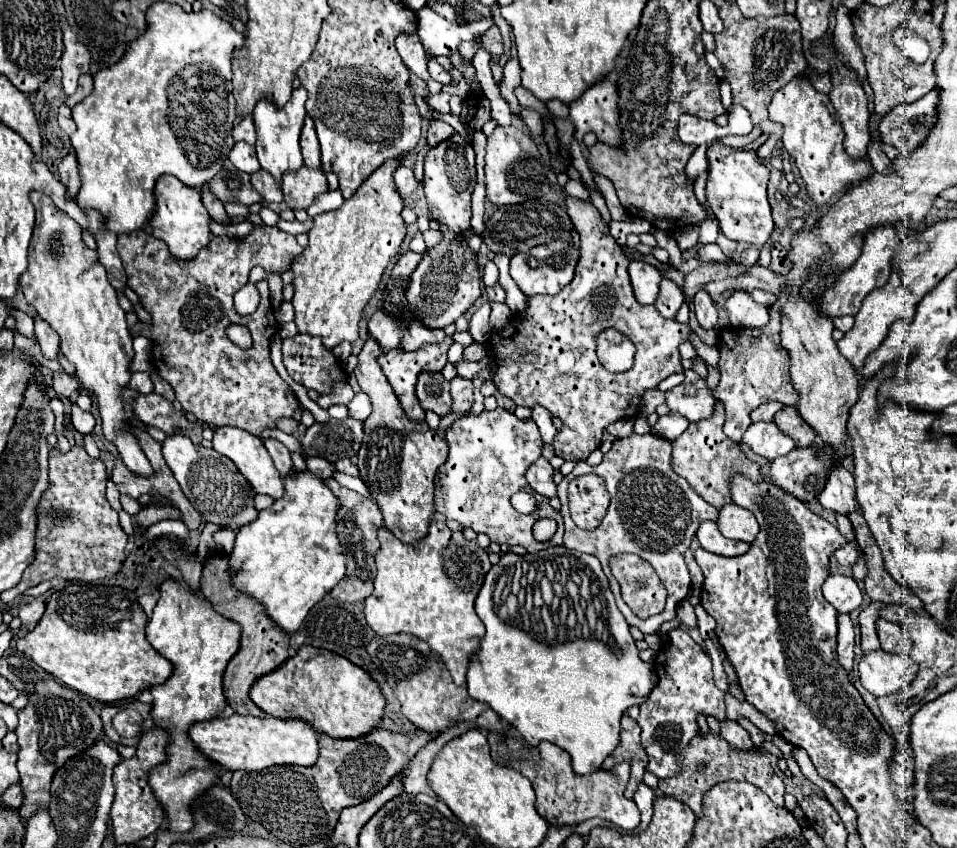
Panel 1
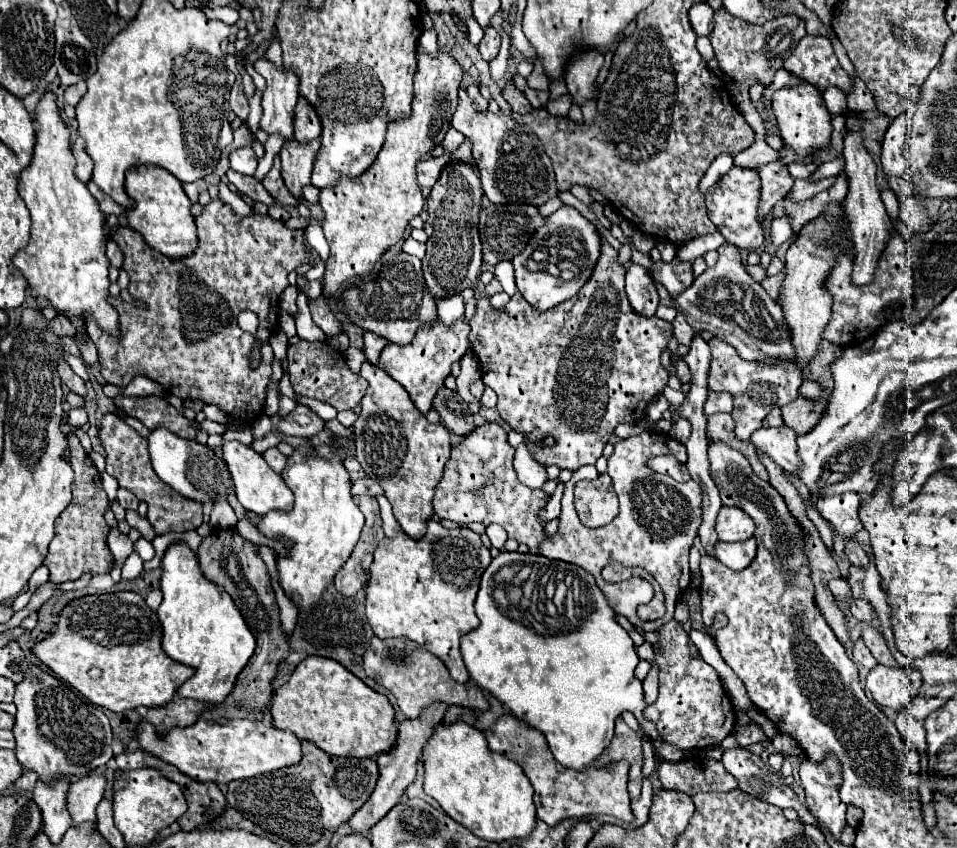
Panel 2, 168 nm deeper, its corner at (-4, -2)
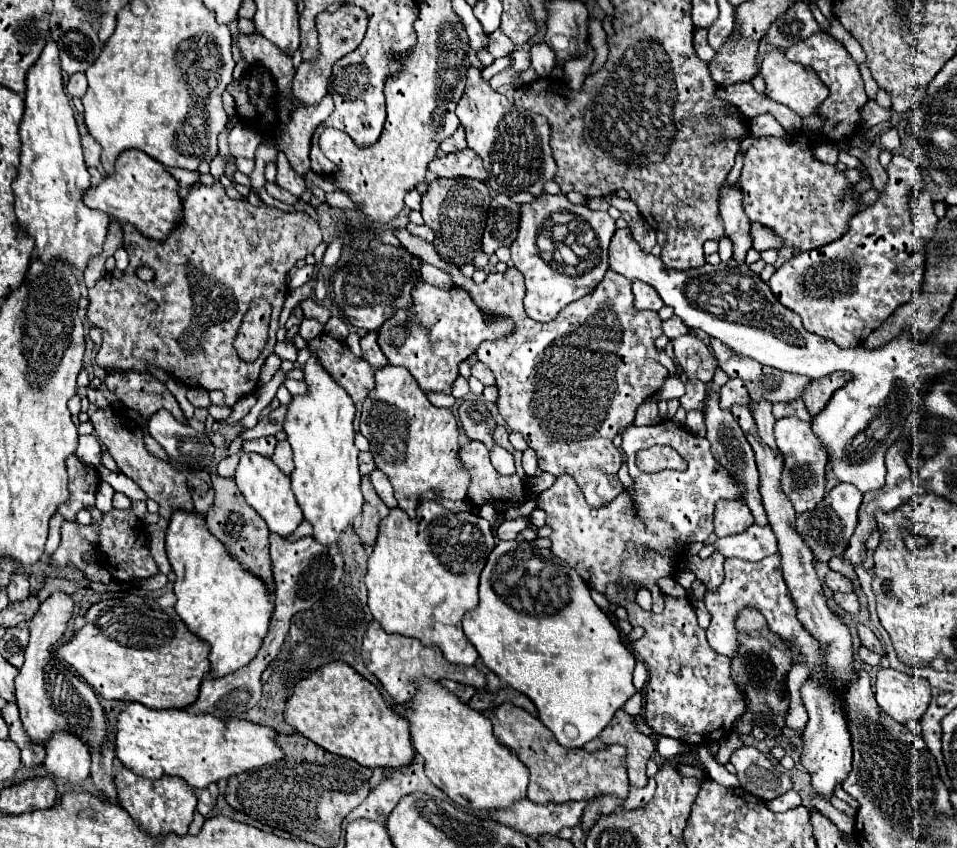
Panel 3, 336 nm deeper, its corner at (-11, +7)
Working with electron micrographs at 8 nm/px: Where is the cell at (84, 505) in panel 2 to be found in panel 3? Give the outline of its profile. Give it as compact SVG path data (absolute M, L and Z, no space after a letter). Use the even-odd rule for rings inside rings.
M76 455L68 457L68 487L70 499L60 505L58 513L66 521L76 521L78 511L96 505L96 493L100 485L100 473L96 467L82 463Z

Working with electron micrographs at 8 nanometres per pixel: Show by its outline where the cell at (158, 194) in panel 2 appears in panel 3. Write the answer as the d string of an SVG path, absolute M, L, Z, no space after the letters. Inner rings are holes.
M130 149L118 157L116 173L112 177L104 177L98 187L90 187L90 191L84 195L84 203L92 209L108 213L112 219L132 223L136 229L140 229L140 233L144 233L144 237L166 241L184 219L184 201L178 195L178 189L180 183L160 161L142 151Z

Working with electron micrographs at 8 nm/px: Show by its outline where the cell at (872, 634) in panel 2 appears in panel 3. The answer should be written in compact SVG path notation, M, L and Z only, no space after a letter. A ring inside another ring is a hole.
M858 625L858 637L860 637L862 645L866 645L870 651L876 651L878 655L884 655L886 653L884 647L882 647L882 643L880 643L880 639L874 635L874 631L870 627Z

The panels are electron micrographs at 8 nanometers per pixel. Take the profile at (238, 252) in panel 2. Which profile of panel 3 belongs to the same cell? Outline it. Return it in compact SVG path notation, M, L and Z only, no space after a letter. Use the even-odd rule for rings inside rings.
M220 181L214 185L194 189L184 199L184 225L168 237L168 241L146 239L134 225L124 223L124 249L130 255L130 265L122 279L102 277L88 291L88 319L104 331L102 347L96 355L96 363L108 373L126 373L140 371L148 373L148 367L158 367L170 377L178 379L186 387L204 387L206 391L220 389L226 395L226 405L232 407L240 397L256 391L259 385L260 372L266 357L274 351L276 333L280 329L280 313L288 293L286 275L296 265L298 259L306 259L322 243L322 231L314 217L302 211L280 211L266 203L250 205L248 201L230 199ZM150 267L154 279L144 283L138 279L136 269ZM254 299L266 299L272 305L268 341L260 357L246 363L238 357L234 339L238 337L244 315L250 309Z

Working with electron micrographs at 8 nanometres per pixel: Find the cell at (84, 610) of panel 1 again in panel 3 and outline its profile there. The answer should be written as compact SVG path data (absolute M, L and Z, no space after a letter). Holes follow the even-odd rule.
M132 593L122 599L98 601L90 605L84 617L86 625L78 629L70 641L58 645L56 653L68 661L80 673L80 677L92 685L94 691L98 691L98 695L116 701L138 701L152 709L182 709L196 699L200 681L210 671L210 647L202 639L188 633L186 625L172 607L160 607L156 599Z

